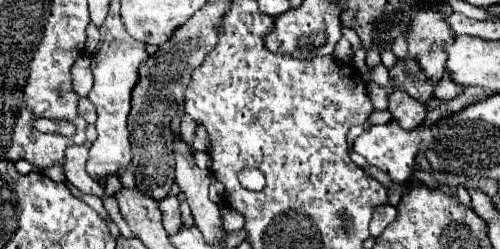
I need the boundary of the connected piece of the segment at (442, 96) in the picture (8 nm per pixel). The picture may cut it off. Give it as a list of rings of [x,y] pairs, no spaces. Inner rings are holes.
[[[445,74],[443,80],[441,80],[441,84],[435,88],[435,96],[437,96],[439,100],[443,100],[443,102],[449,102],[449,100],[457,98],[461,92],[463,92],[463,86],[457,86],[457,84],[449,78],[449,74]]]

